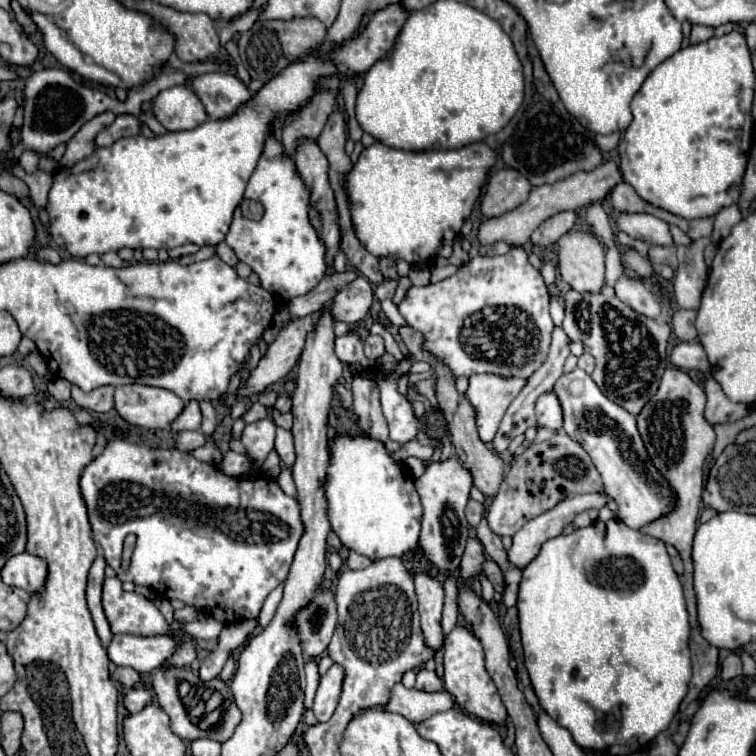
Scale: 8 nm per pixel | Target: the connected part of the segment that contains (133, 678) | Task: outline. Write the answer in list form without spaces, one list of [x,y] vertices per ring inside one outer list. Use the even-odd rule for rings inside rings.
[[[115,668],[113,674],[111,674],[111,678],[115,682],[121,682],[125,688],[133,688],[133,686],[137,686],[141,682],[139,672],[135,672],[133,668]]]

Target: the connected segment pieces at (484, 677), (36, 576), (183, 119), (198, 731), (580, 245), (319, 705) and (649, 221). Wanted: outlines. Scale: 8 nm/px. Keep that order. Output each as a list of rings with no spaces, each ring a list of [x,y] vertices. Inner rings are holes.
[[[455,626],[445,640],[445,654],[443,654],[443,666],[445,666],[445,688],[447,692],[451,692],[457,700],[457,704],[487,722],[493,724],[505,724],[507,718],[507,710],[501,702],[501,696],[495,688],[495,682],[491,680],[489,672],[485,670],[485,662],[483,662],[483,646],[481,642],[473,636],[473,632],[467,626]]]
[[[19,554],[7,560],[5,568],[1,570],[1,578],[5,584],[23,588],[29,594],[39,594],[47,580],[47,562],[33,554]]]
[[[173,86],[161,90],[153,104],[155,118],[167,130],[191,130],[209,120],[205,106],[195,96],[191,86]]]
[[[167,668],[167,670],[155,670],[151,674],[151,684],[153,684],[159,706],[171,718],[173,732],[183,740],[193,742],[199,738],[209,738],[209,740],[217,740],[219,744],[223,744],[233,736],[237,724],[241,722],[241,712],[233,700],[231,688],[229,688],[229,684],[221,682],[219,678],[211,680],[209,688],[205,688],[205,684],[199,680],[199,676],[195,676],[189,668]],[[183,682],[187,682],[187,686],[191,686],[193,698],[181,698]]]
[[[569,232],[557,242],[559,272],[577,292],[597,294],[605,288],[605,248],[589,232]]]
[[[333,664],[329,672],[321,678],[317,694],[315,694],[313,714],[317,722],[327,722],[333,716],[335,706],[339,702],[339,694],[341,694],[341,682],[343,682],[343,668]]]
[[[619,214],[617,228],[627,232],[631,238],[643,240],[653,246],[671,246],[669,224],[651,216],[651,214]]]

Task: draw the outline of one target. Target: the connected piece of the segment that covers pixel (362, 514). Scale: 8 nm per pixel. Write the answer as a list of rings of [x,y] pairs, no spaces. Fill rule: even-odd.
[[[337,436],[327,472],[329,520],[341,542],[357,554],[377,558],[403,556],[417,546],[421,528],[421,502],[405,466],[391,460],[385,444],[369,436]]]

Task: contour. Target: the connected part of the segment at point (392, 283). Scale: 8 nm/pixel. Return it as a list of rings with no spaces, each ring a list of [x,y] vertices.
[[[385,280],[383,284],[379,284],[379,286],[375,286],[375,296],[377,296],[377,300],[387,300],[387,298],[393,298],[393,294],[395,294],[395,288],[397,288],[397,280]]]

